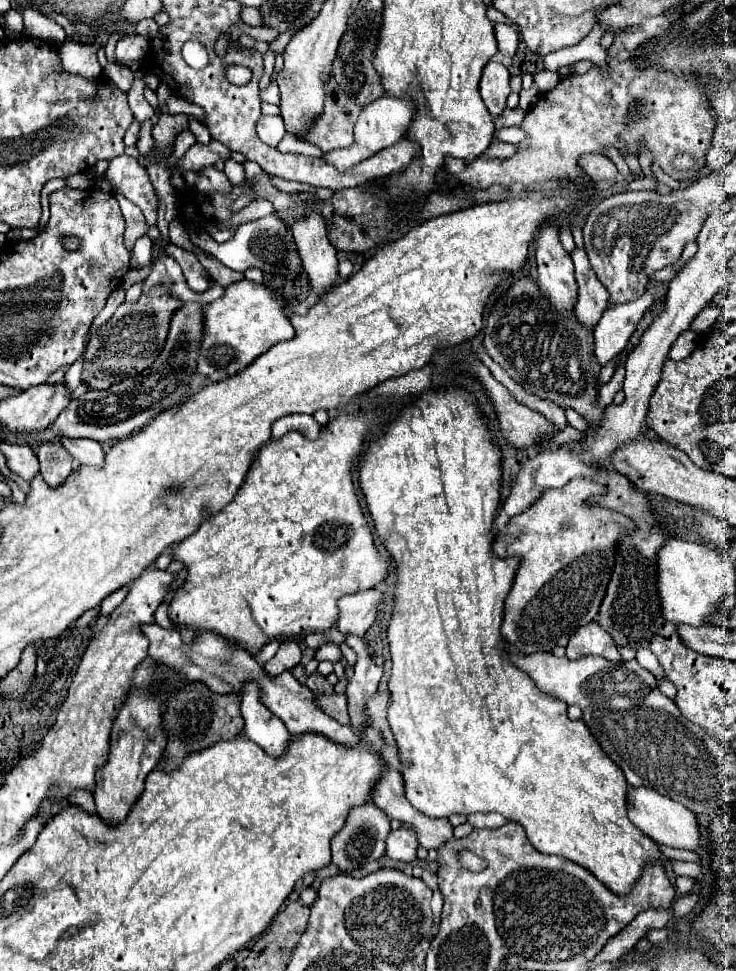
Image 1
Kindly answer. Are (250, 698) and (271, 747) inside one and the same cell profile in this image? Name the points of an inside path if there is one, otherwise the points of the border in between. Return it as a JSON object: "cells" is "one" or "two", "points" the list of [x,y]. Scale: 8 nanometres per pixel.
{"cells":"one","points":[[255,727],[276,741],[274,748]]}

